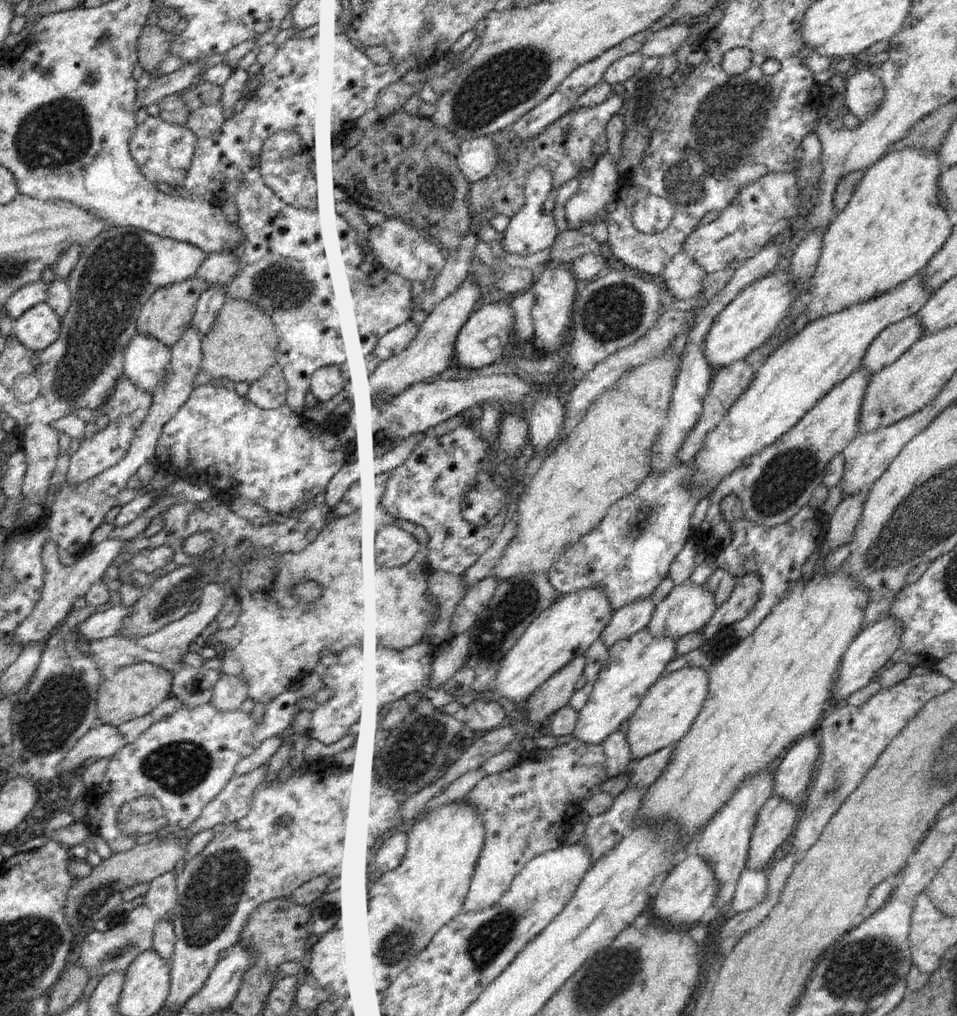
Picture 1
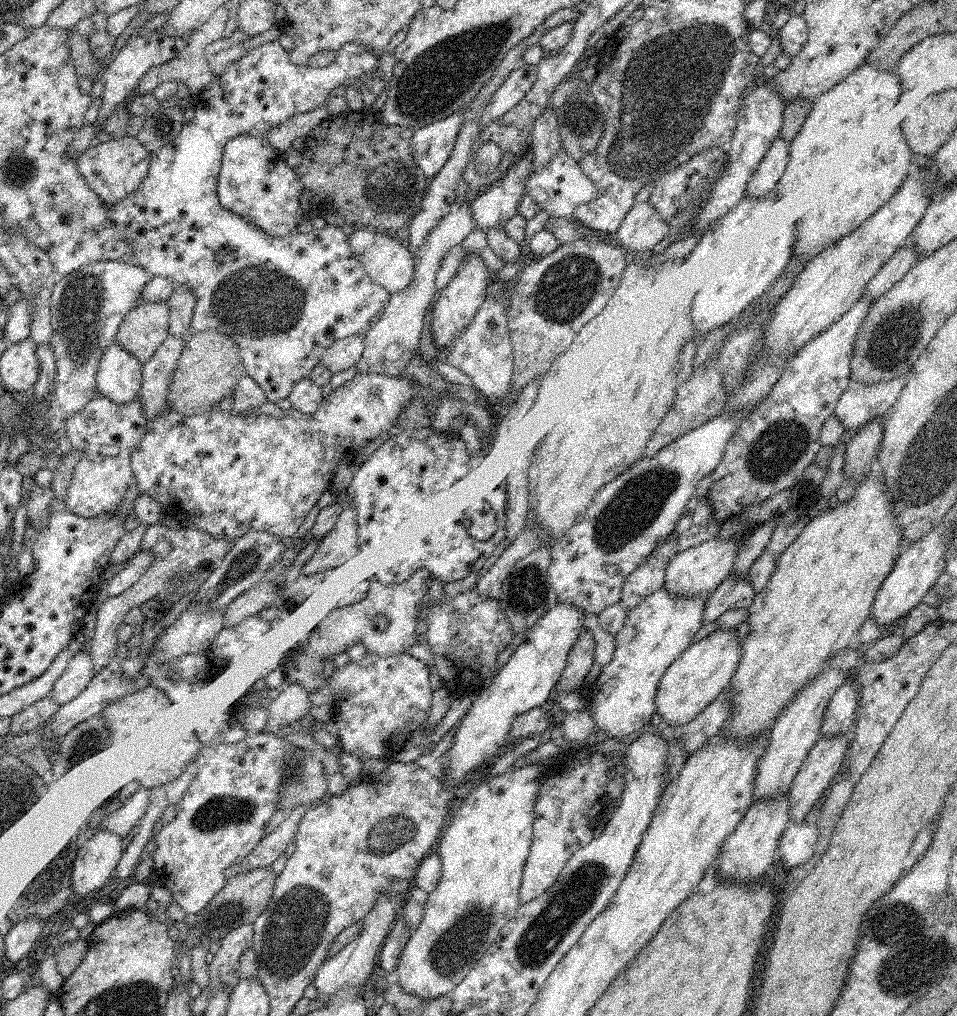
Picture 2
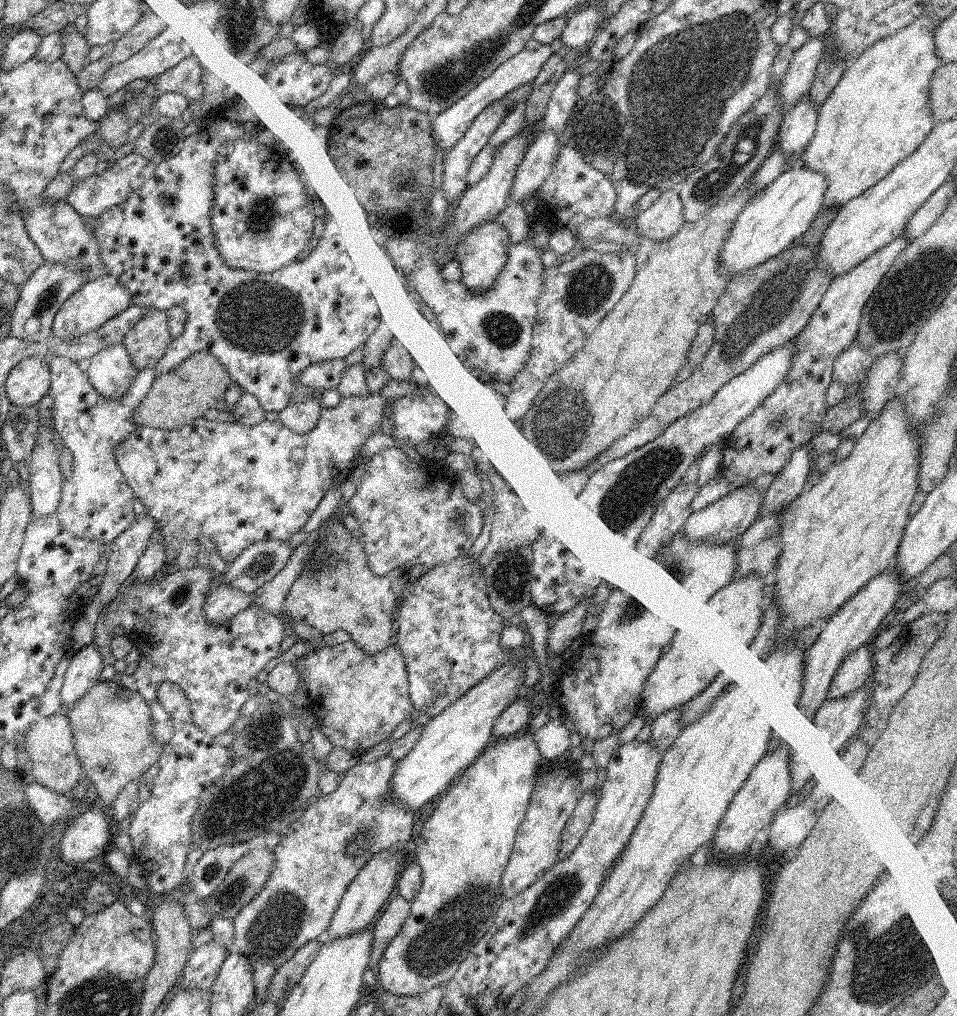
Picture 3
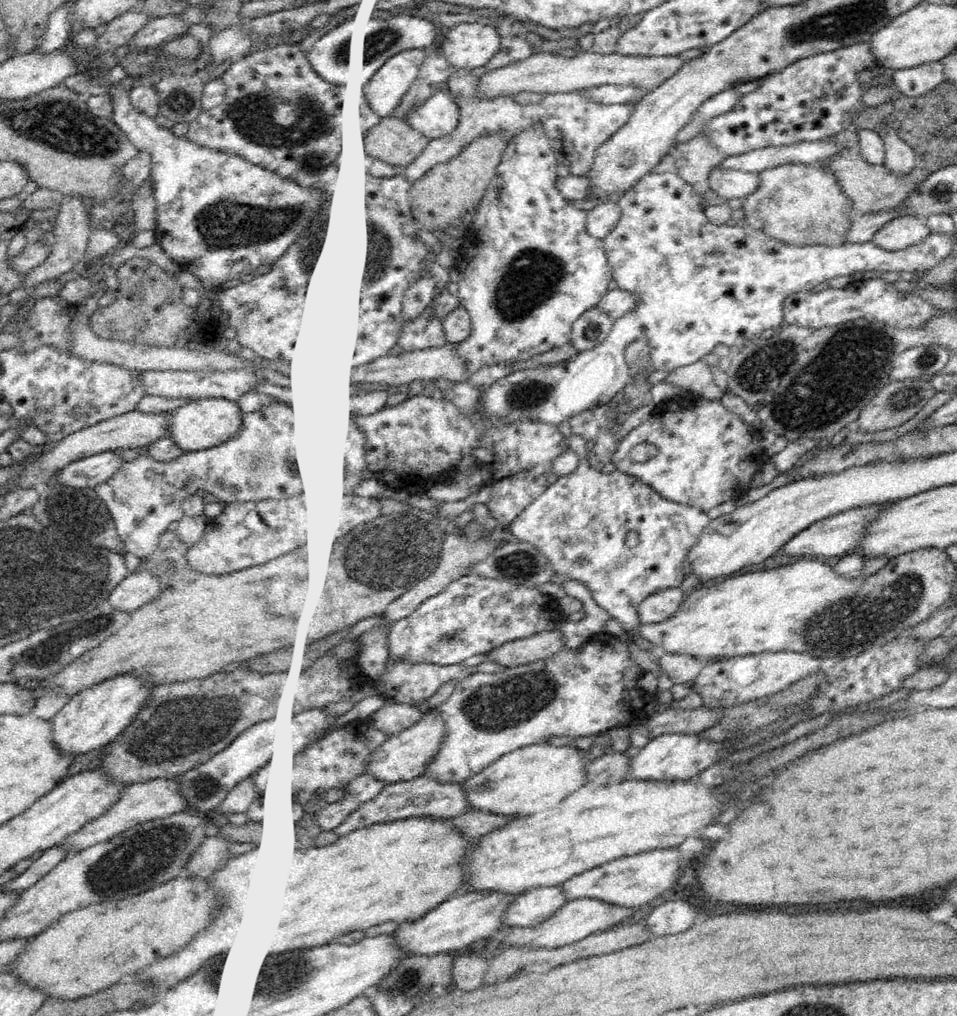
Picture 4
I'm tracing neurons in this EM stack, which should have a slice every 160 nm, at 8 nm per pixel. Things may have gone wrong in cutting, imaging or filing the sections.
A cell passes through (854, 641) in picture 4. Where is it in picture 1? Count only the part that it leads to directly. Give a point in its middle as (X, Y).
(408, 906)

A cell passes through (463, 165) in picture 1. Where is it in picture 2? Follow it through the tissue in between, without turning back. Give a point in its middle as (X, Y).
(432, 146)

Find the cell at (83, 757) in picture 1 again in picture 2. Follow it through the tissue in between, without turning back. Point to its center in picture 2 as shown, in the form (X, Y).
(121, 823)

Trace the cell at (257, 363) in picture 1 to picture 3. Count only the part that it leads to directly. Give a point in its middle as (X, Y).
(185, 395)

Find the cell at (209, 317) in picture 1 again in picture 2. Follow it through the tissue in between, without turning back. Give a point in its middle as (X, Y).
(181, 306)

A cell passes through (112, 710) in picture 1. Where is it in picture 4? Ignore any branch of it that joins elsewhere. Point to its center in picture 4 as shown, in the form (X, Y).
(798, 205)

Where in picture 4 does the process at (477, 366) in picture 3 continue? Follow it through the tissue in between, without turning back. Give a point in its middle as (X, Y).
(277, 452)

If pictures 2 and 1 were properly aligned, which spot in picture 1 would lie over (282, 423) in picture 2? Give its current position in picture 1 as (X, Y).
(295, 409)

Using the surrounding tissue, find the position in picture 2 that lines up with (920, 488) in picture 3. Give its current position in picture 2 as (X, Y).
(921, 507)

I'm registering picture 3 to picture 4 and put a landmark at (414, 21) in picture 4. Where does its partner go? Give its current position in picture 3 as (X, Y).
(21, 315)

